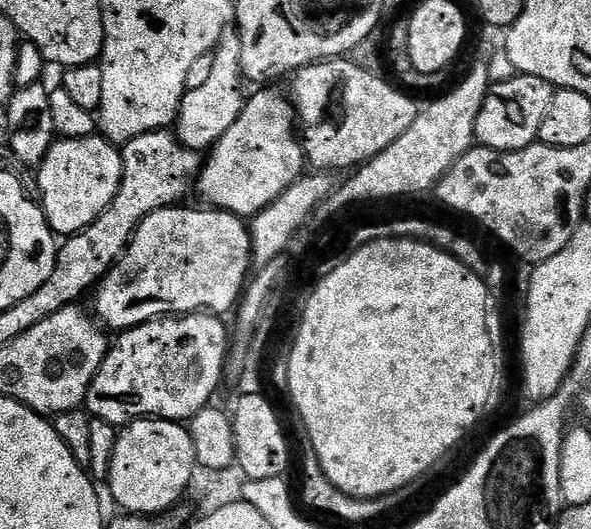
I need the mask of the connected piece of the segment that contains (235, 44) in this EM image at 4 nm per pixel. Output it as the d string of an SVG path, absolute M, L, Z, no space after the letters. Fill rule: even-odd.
M230 27L225 30L225 36L213 53L213 58L215 68L211 71L211 79L207 79L200 87L186 89L181 100L175 132L186 149L212 149L219 139L223 139L223 135L227 135L227 131L231 131L247 100L247 82L245 74L241 72L241 44L236 28Z

